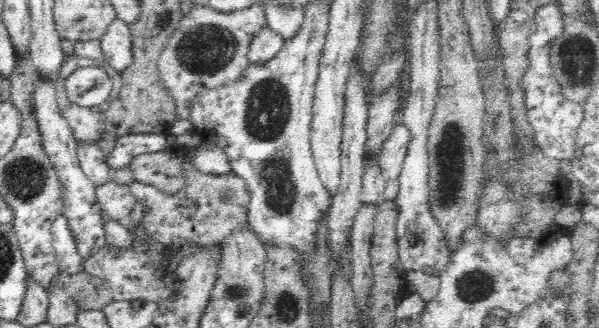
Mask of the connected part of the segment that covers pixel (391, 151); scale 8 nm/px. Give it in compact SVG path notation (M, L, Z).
M397 124L383 143L382 150L378 155L378 166L383 177L390 181L398 179L407 153L407 144L410 140L410 131L405 125Z

